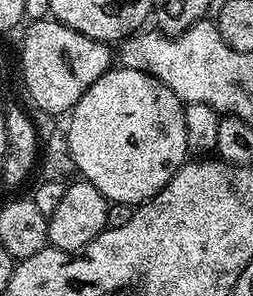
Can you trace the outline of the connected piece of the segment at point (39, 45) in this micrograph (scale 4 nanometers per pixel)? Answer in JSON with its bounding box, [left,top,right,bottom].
[20,16,113,116]

